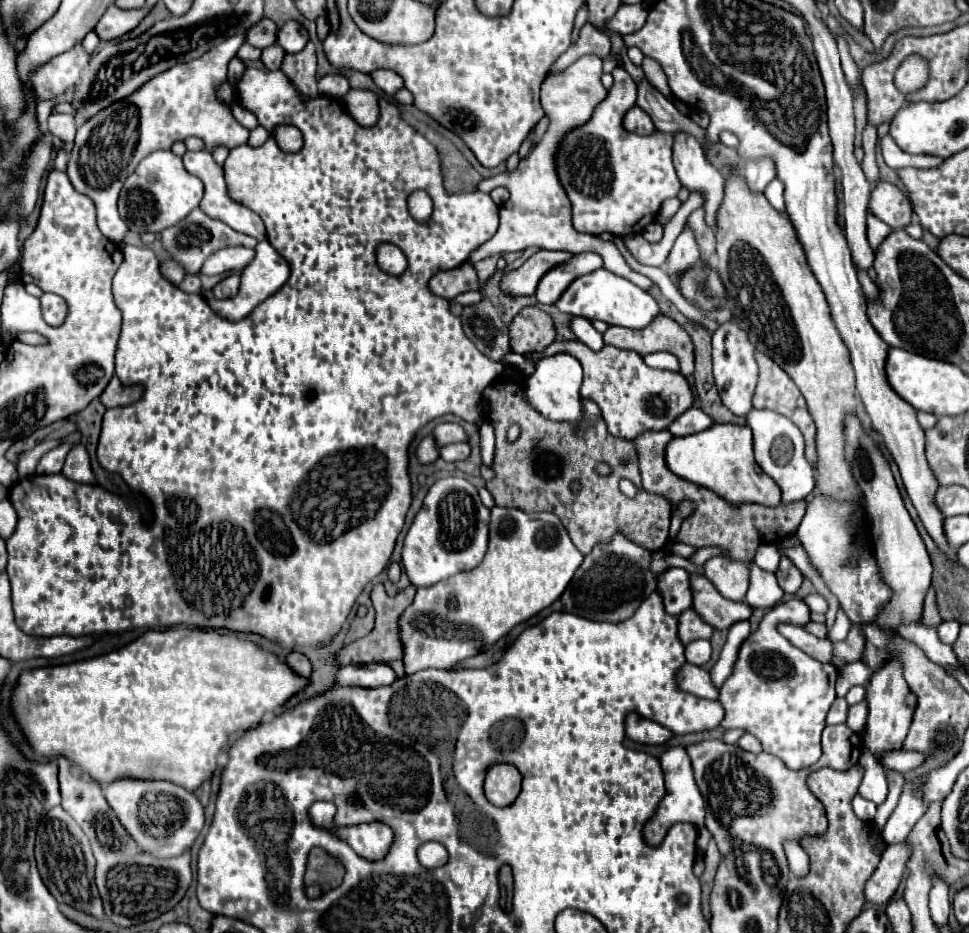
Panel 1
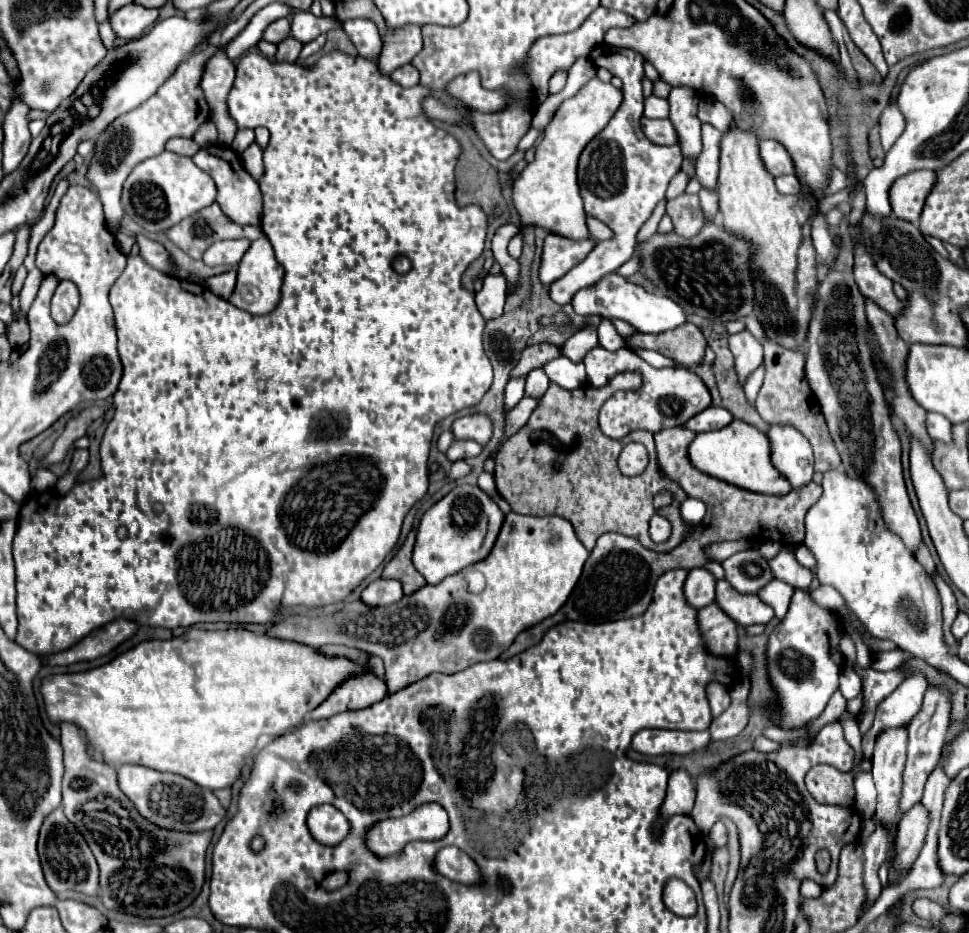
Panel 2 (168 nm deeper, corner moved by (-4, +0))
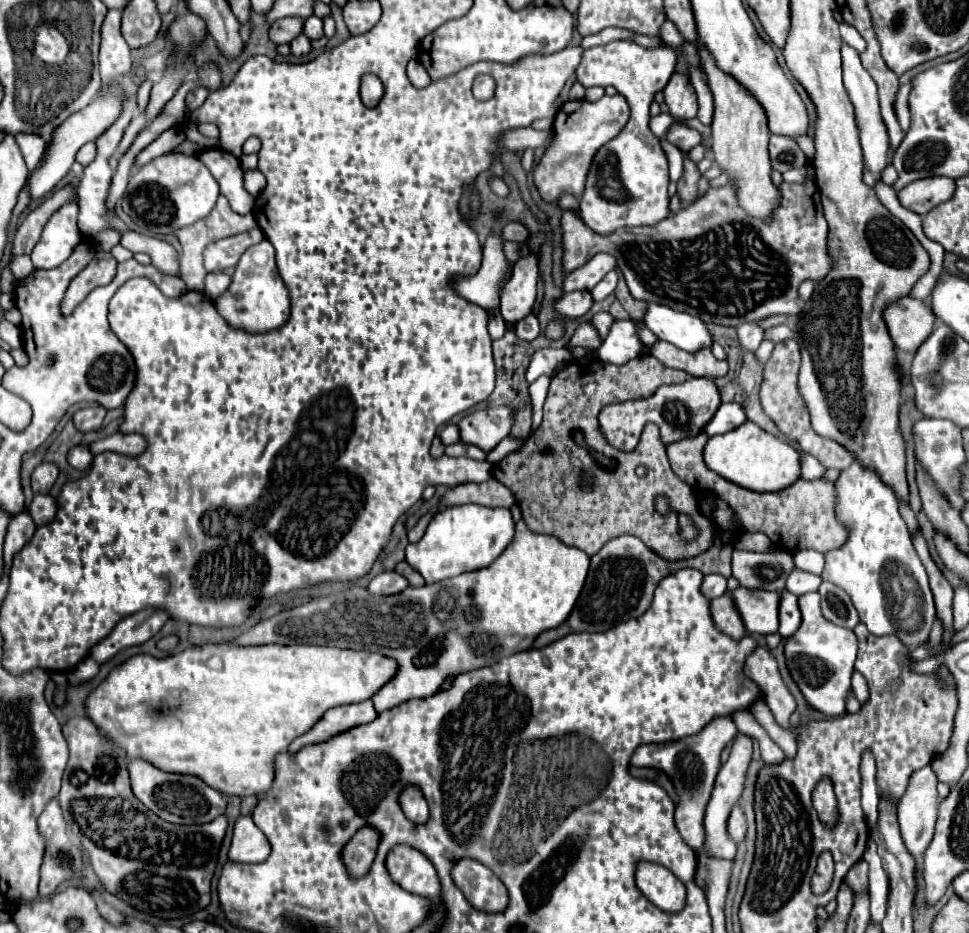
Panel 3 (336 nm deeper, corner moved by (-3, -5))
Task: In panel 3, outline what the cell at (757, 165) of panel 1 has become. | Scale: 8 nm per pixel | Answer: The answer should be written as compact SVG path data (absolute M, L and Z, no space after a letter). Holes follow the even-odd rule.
M771 135L769 155L771 167L779 173L785 173L789 169L801 169L805 165L805 153L799 149L795 139L787 135Z

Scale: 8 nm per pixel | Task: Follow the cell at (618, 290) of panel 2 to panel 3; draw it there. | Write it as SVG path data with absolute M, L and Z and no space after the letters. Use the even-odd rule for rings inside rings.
M649 303L643 321L661 341L667 341L683 351L695 353L705 347L711 349L713 345L713 337L699 317L673 311L657 303Z

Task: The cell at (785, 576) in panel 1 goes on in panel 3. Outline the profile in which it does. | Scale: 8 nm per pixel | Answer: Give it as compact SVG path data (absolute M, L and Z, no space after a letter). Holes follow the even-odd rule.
M803 549L803 551L797 551L795 553L795 565L797 565L797 569L803 569L803 571L809 571L809 573L821 575L823 565L825 565L825 557L819 551Z

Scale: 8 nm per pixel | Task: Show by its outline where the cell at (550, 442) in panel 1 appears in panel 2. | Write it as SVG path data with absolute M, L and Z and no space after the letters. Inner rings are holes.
M622 372L610 384L602 388L592 388L582 384L582 388L566 390L558 384L550 383L542 404L538 404L516 438L510 438L500 454L496 454L496 488L498 494L510 504L510 508L518 514L528 516L562 516L576 528L578 540L592 550L596 540L604 532L620 532L626 536L636 538L642 546L654 552L668 552L676 548L688 532L688 524L680 518L680 502L686 498L684 490L678 488L672 480L662 478L656 456L654 456L654 440L650 432L634 432L622 440L612 440L602 434L598 424L600 406L612 396L616 390L632 390L640 388L640 374ZM532 432L548 432L558 438L560 448L548 442L534 442L530 438ZM628 442L642 442L650 454L650 462L640 476L628 478L622 476L616 458L624 444ZM660 492L672 492L672 504L660 508L660 514L670 520L672 536L656 544L648 536L648 520L658 512L654 506L654 496Z

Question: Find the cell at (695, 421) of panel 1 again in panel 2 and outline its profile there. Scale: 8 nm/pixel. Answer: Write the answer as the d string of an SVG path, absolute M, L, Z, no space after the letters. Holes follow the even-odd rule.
M708 408L708 410L702 410L700 414L692 416L684 428L692 430L692 432L708 432L708 430L718 430L718 428L724 428L732 422L732 414L728 414L728 410L724 408Z

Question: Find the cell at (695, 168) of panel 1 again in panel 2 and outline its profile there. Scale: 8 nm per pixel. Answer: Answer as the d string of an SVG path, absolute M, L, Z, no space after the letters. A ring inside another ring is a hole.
M680 86L680 88L672 88L668 102L670 102L670 122L674 124L674 130L678 134L682 156L696 162L702 152L700 120L696 116L700 98L696 90Z

